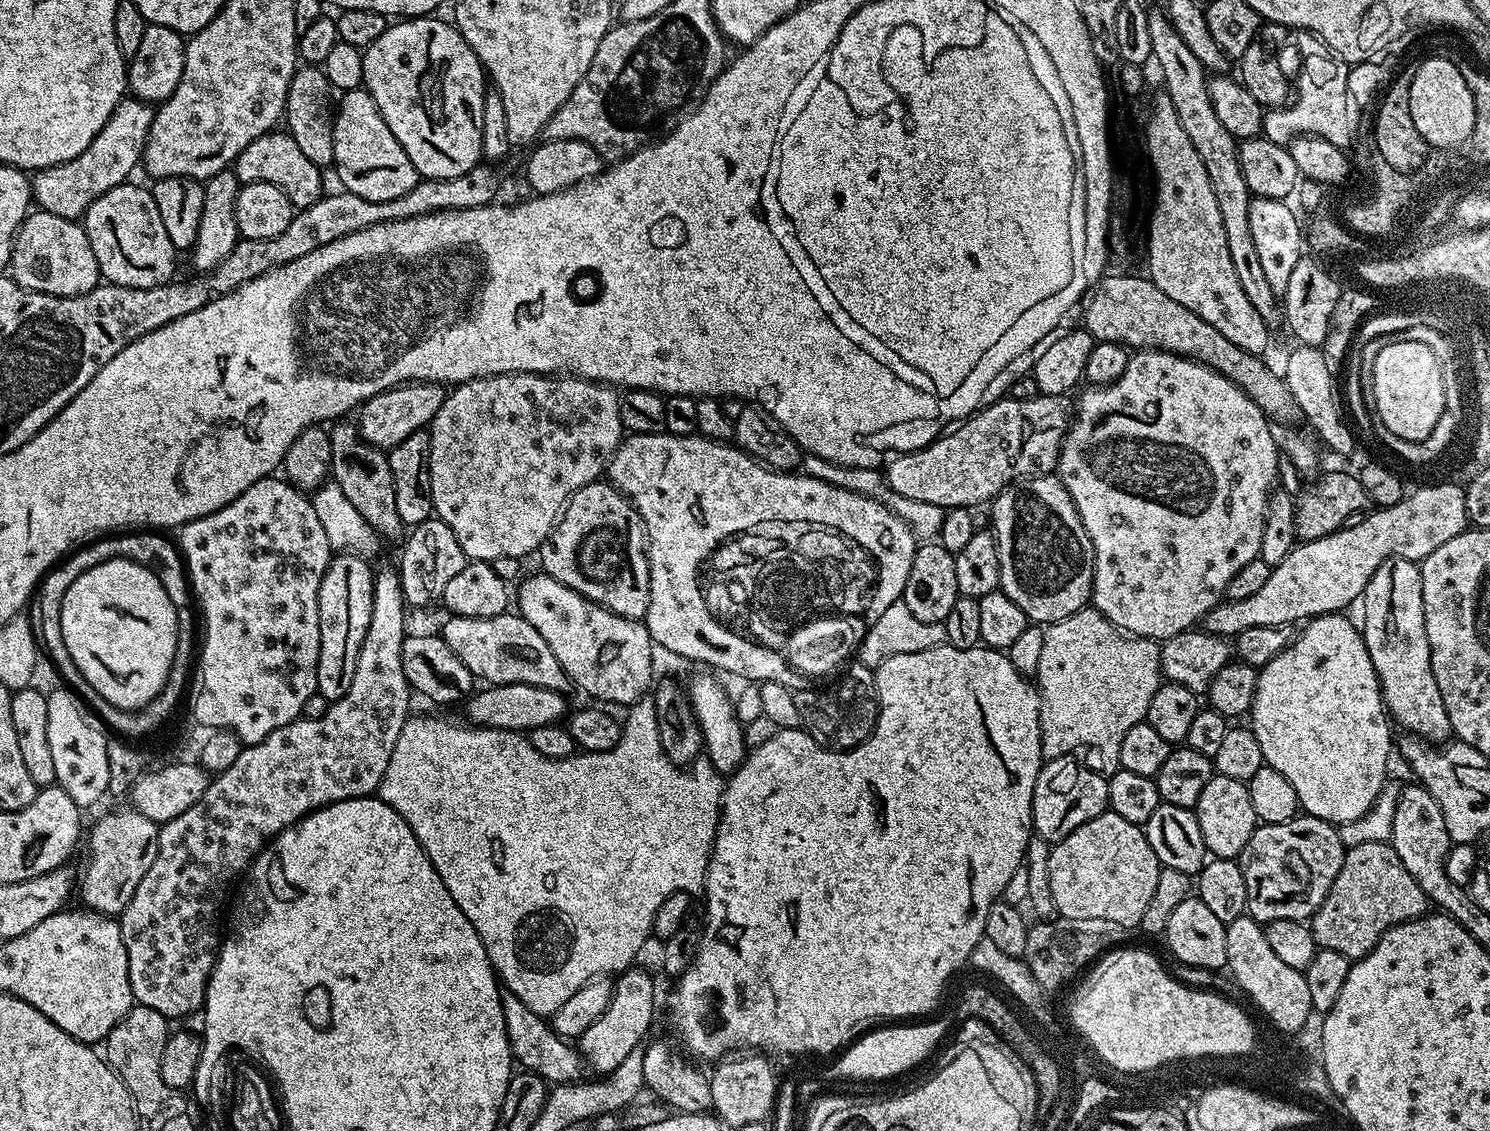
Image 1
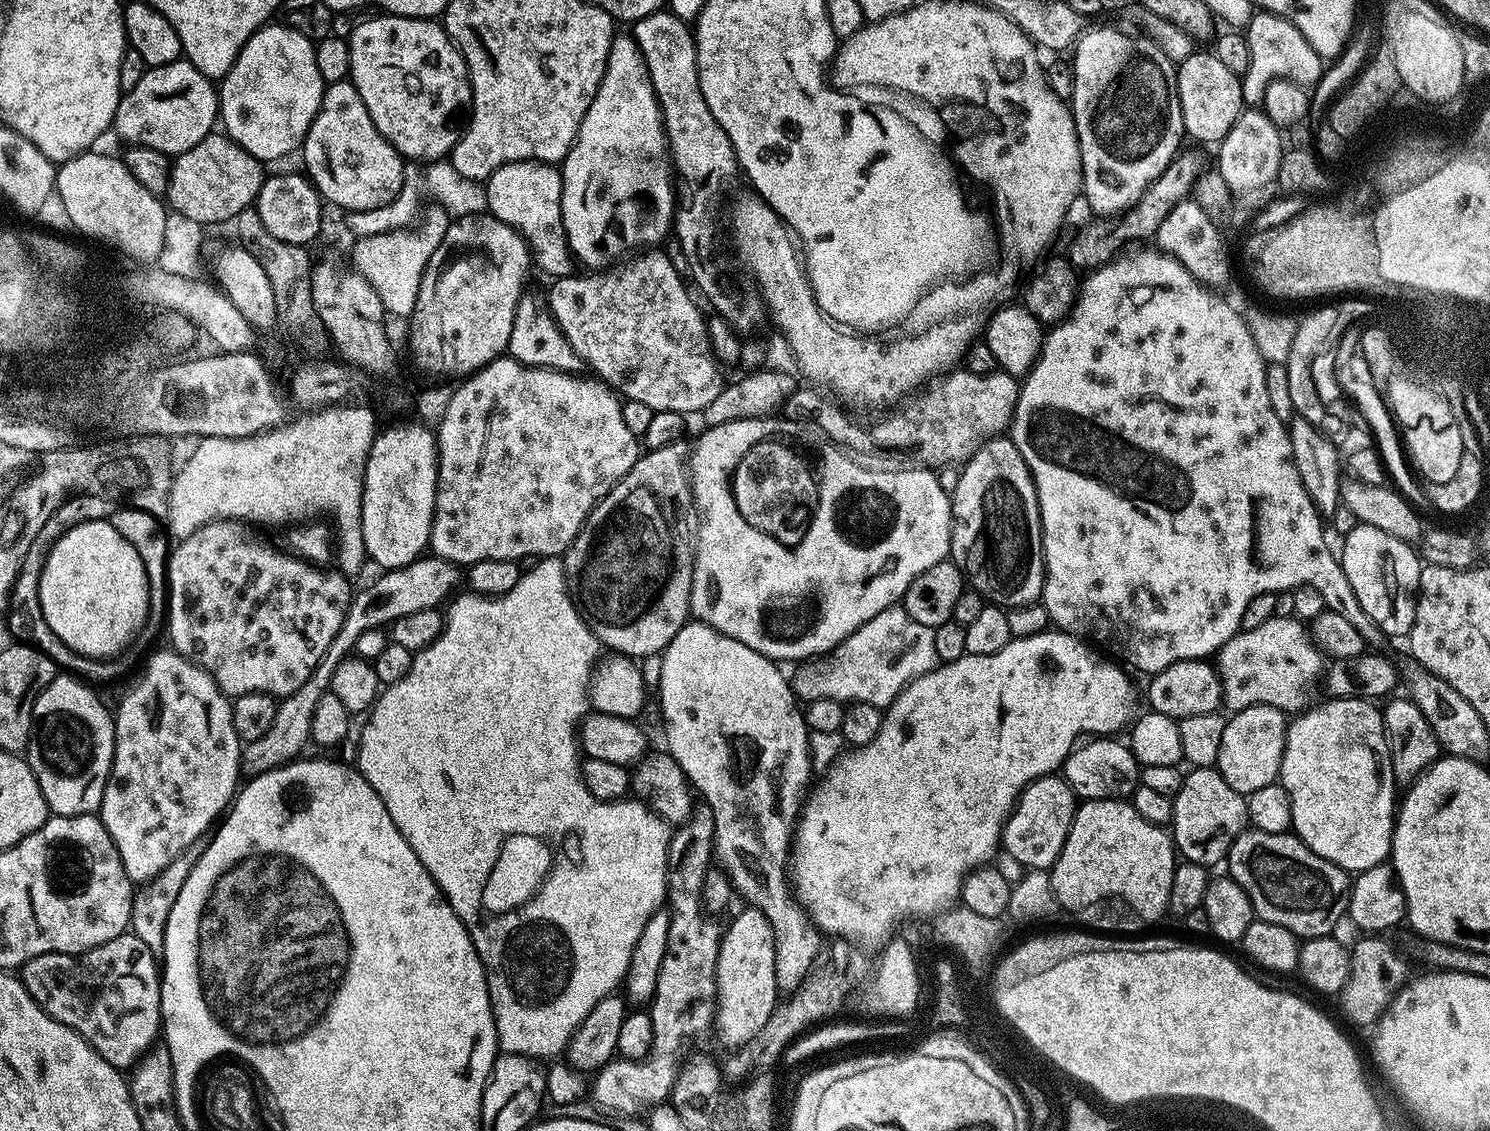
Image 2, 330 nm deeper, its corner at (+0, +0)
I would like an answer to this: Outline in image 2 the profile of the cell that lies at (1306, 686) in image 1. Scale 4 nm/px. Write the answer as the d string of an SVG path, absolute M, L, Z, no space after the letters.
M1328 698L1325 701L1325 704L1320 704L1317 708L1310 709L1309 712L1301 711L1299 713L1301 716L1293 724L1291 721L1287 725L1278 780L1290 794L1290 806L1292 807L1291 831L1299 836L1306 847L1314 850L1314 854L1334 862L1339 868L1344 868L1350 874L1359 874L1385 863L1389 859L1392 850L1392 829L1394 827L1394 809L1398 804L1398 792L1396 796L1398 785L1392 773L1388 734L1384 731L1384 717L1381 709L1379 707L1375 708L1375 703L1363 698Z

